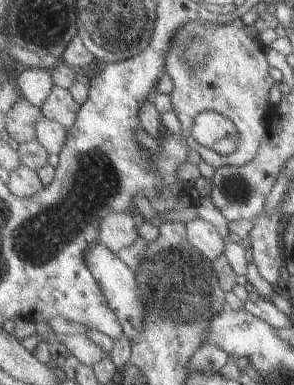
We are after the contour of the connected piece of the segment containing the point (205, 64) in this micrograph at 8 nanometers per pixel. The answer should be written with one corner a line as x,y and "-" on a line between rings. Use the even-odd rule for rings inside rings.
242,19
229,25
206,25
194,21
179,31
173,50
166,56
166,74
174,84
172,104
186,136
187,144
199,152
206,163
219,169
226,165
247,165
260,152
265,138
269,136
266,126
270,92
276,80
270,76
270,61
266,48
256,37
248,36
-
204,110
214,110
235,122
240,132
240,144
235,152
222,155
203,146
194,138
192,130
196,118

